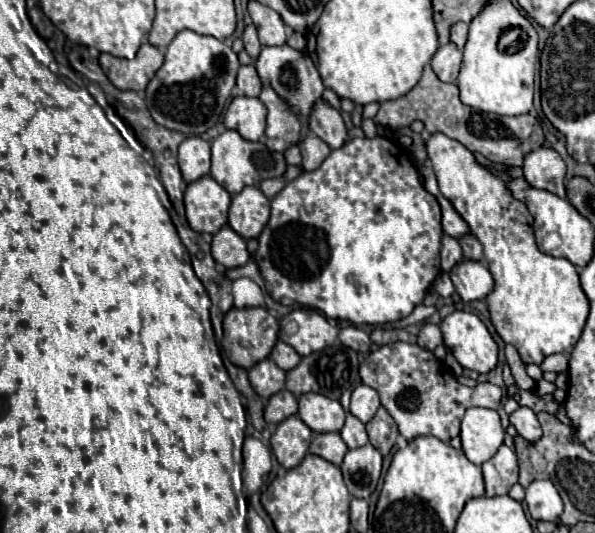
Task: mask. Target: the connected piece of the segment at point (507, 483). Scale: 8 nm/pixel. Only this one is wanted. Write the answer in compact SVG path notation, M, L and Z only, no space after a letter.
M501 445L499 451L483 465L483 477L487 497L507 495L517 483L517 455L507 445Z

